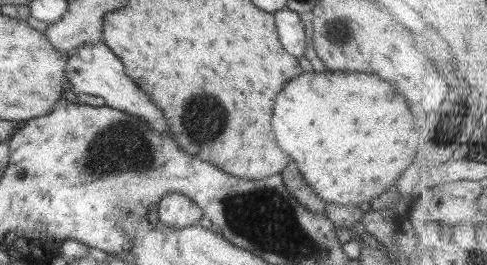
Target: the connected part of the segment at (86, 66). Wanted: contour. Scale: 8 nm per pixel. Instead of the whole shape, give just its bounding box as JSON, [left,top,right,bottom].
[64,41,170,134]

